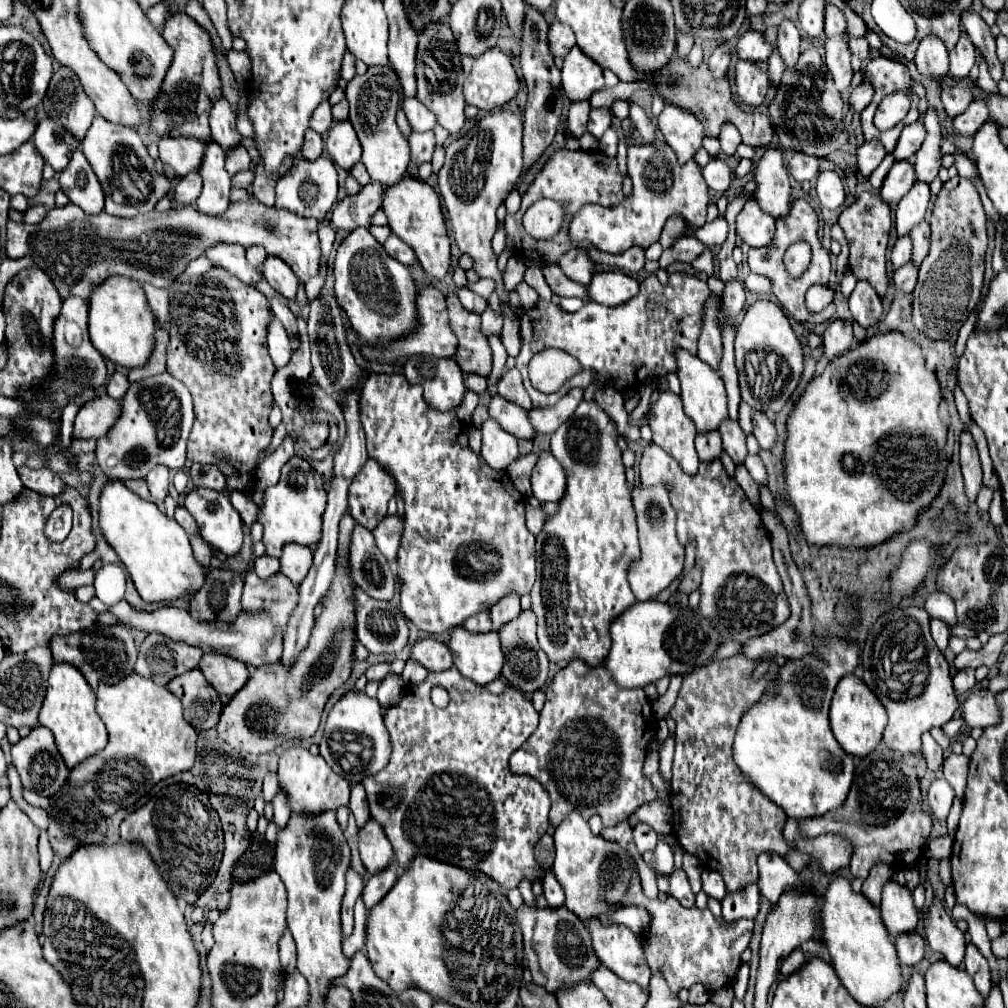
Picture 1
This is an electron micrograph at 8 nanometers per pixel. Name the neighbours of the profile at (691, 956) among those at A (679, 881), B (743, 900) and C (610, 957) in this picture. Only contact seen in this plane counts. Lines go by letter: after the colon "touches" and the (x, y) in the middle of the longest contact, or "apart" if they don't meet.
A: touches (680, 902)
B: touches (737, 919)
C: touches (644, 954)

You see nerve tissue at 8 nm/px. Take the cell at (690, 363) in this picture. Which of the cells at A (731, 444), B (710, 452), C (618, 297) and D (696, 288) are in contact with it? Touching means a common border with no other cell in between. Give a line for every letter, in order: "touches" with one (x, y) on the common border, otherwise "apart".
A: touches (721, 421)
B: touches (707, 430)
C: apart
D: touches (674, 357)

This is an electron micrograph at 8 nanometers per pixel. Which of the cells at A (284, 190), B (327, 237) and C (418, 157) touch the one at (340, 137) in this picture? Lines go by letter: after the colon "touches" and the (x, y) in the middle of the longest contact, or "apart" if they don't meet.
A: touches (332, 160)
B: apart
C: apart

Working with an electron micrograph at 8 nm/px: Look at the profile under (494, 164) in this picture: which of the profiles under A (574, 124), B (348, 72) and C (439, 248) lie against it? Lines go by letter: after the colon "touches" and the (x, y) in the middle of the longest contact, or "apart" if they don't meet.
A: apart
B: apart
C: touches (448, 228)

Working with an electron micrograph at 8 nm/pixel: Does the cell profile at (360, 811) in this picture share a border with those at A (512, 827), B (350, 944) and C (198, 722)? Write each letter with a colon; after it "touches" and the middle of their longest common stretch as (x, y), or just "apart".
A: touches (367, 799)
B: apart
C: apart

